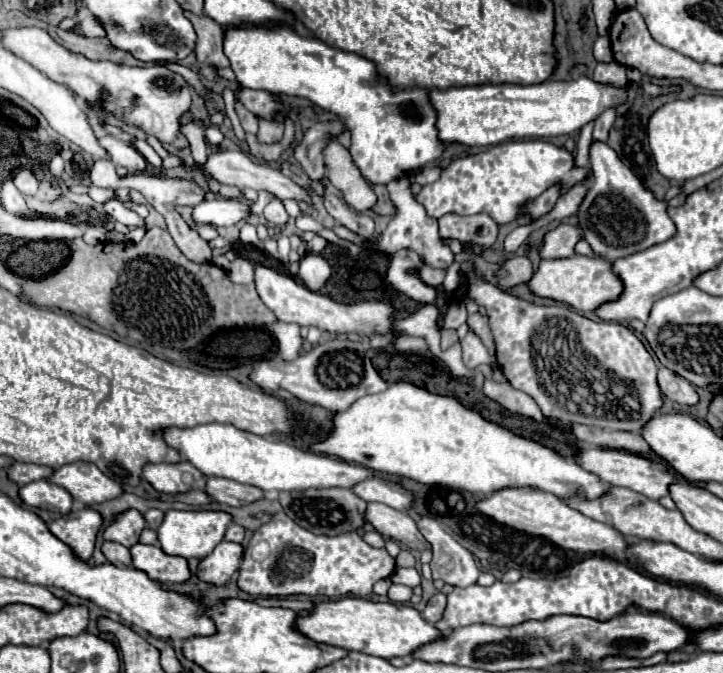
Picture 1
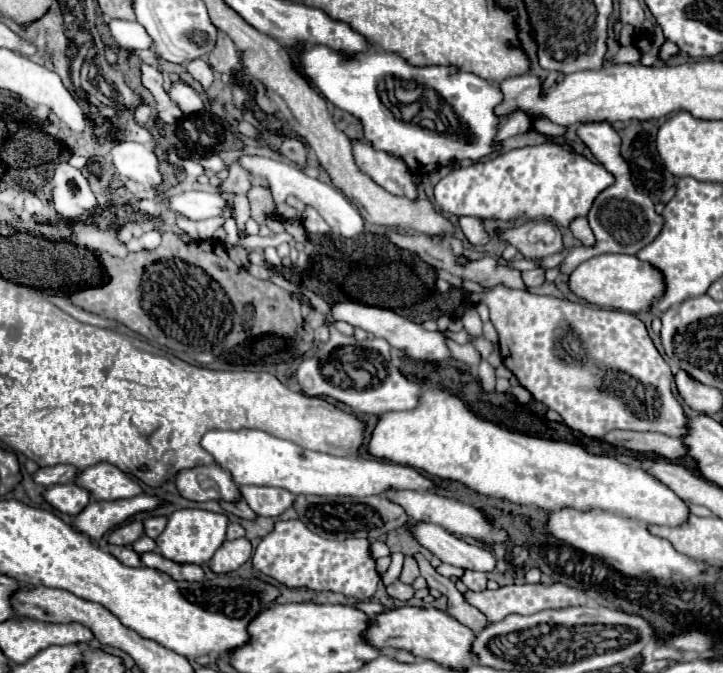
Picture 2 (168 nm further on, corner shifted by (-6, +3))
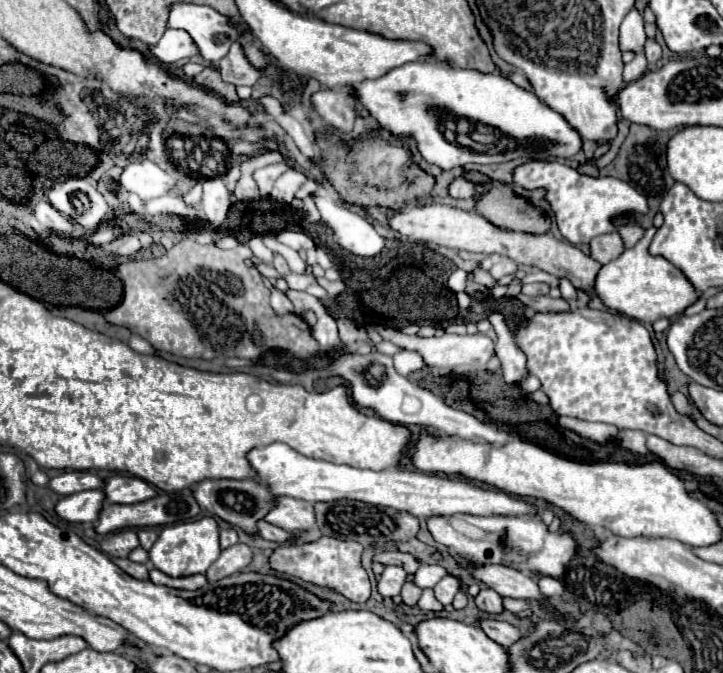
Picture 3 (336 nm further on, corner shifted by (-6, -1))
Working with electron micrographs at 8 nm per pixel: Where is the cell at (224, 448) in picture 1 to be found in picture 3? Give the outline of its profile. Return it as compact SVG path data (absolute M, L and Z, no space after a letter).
M269 444L249 452L249 462L257 470L259 480L265 482L273 494L291 496L307 502L331 502L331 500L361 500L373 506L389 506L393 510L409 512L419 520L431 516L453 516L453 514L473 514L473 516L539 516L539 508L525 502L523 498L511 496L503 490L475 486L467 480L447 478L437 474L409 472L409 470L359 470L345 464L331 464L323 460L307 458L287 444Z

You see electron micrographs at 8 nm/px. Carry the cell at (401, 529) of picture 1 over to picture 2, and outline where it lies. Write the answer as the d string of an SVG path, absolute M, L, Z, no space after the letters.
M415 522L411 526L411 534L421 546L425 546L441 562L469 570L483 570L483 572L491 572L495 568L495 558L487 548L457 540L453 534L449 534L437 524Z

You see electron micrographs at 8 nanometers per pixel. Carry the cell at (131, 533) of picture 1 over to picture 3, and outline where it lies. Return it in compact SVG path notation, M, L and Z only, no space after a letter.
M121 530L107 534L99 546L101 552L105 552L109 558L127 558L127 554L139 546L139 538L135 530Z

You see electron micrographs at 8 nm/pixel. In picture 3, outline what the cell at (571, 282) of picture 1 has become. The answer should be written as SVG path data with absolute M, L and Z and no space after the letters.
M655 228L645 230L645 236L633 248L627 248L617 260L605 264L595 280L595 292L603 300L603 304L639 322L675 318L683 314L683 310L695 304L699 298L695 286L687 280L687 276L677 266L673 266L663 256L649 254L649 244L653 234Z

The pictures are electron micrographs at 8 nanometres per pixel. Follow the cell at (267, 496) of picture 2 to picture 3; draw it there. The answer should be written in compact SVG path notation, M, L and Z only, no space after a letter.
M279 496L275 508L265 516L265 520L283 530L311 530L315 528L313 502Z

